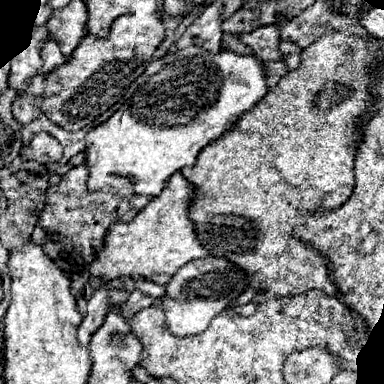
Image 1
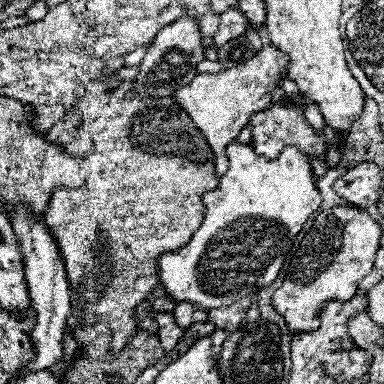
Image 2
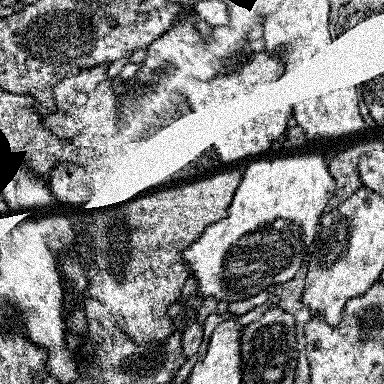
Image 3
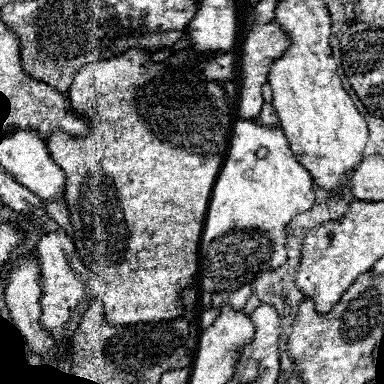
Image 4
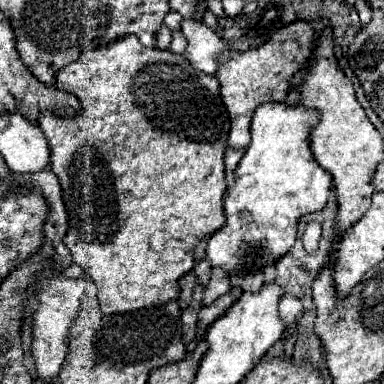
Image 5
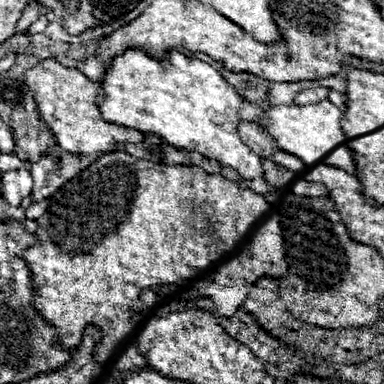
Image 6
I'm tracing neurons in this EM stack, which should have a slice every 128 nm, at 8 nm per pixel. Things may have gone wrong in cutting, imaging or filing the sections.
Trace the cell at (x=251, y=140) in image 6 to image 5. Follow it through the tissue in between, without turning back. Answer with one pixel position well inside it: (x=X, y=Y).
(x=251, y=284)

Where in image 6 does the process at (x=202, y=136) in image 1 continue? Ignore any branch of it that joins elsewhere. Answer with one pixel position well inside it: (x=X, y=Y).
(x=193, y=105)

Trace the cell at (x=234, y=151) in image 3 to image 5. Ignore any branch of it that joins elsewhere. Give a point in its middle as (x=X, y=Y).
(x=259, y=76)

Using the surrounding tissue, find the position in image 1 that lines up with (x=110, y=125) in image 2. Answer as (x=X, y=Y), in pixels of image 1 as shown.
(x=257, y=259)

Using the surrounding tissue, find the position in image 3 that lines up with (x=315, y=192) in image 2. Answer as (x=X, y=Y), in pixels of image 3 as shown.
(x=325, y=186)

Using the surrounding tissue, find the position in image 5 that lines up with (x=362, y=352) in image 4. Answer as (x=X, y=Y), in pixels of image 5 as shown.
(x=371, y=353)

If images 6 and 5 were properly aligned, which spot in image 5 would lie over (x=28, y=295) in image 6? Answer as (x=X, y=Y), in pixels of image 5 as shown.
(x=91, y=24)

